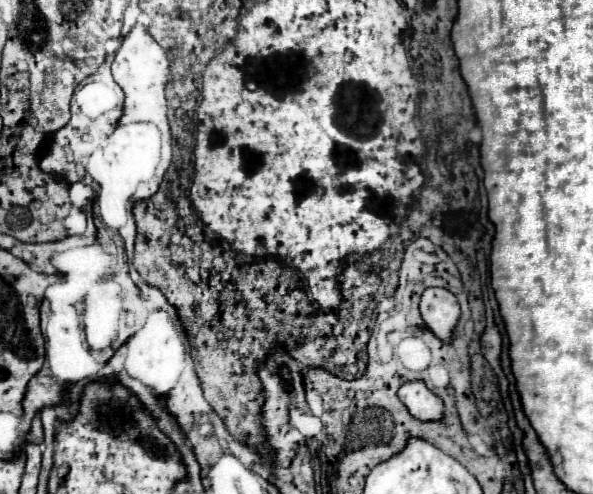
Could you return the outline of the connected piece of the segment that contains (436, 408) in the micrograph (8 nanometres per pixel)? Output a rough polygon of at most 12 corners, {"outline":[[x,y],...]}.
{"outline":[[408,381],[400,401],[420,421],[444,417],[444,405],[422,381]]}

